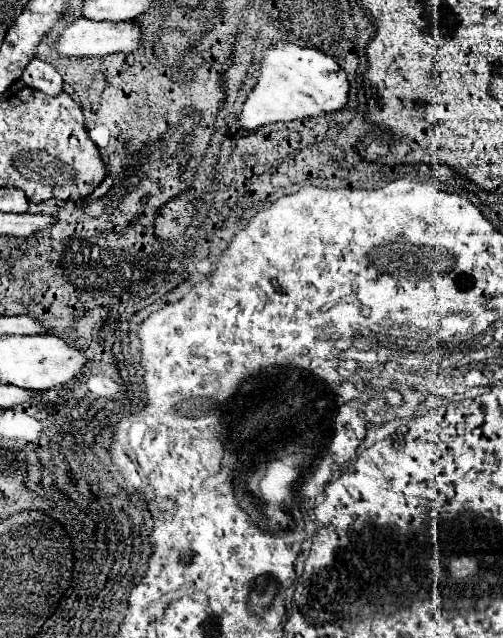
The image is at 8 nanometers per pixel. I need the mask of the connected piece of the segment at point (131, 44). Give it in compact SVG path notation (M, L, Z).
M79 18L69 28L63 30L61 38L53 46L63 56L105 56L105 54L131 54L135 52L143 42L143 34L135 22L97 22Z

